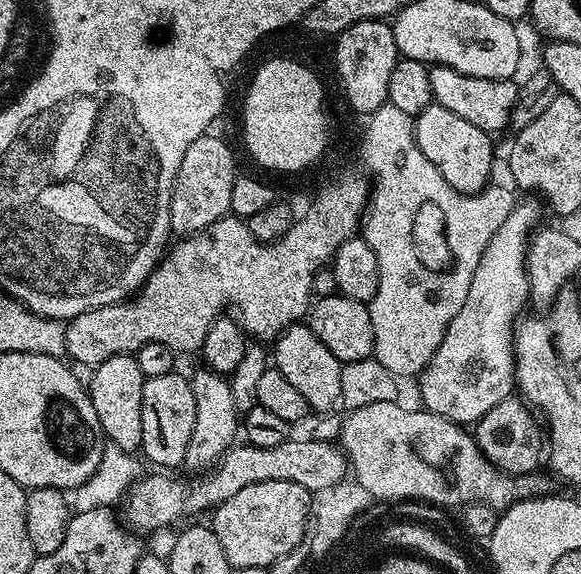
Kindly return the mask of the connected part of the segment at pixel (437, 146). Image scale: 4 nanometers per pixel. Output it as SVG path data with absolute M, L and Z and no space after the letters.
M436 102L423 109L414 120L414 136L420 145L420 153L428 157L440 169L444 181L465 195L475 195L491 182L490 170L494 167L494 143L491 136L464 117L456 117L449 109Z

